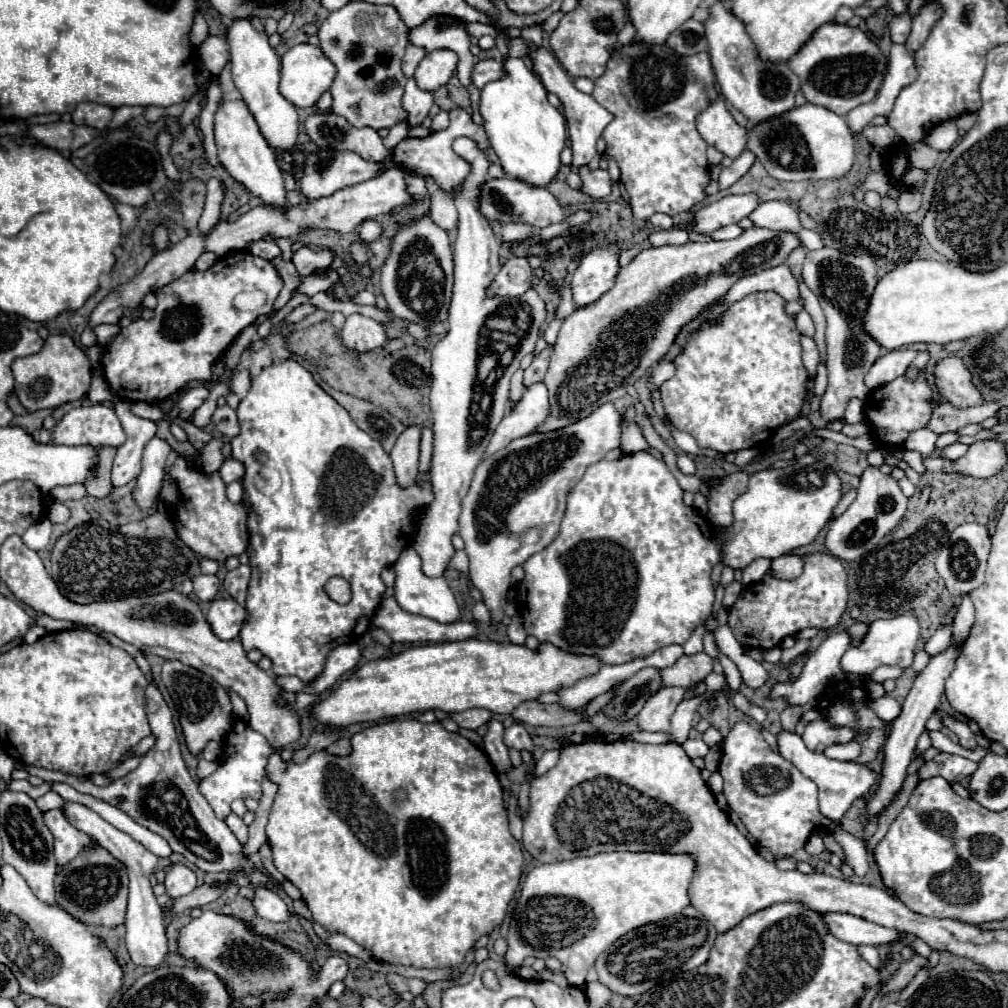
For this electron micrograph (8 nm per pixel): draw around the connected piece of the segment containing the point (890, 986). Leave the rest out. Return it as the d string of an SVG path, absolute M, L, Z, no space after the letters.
M916 953L908 963L904 963L904 965L890 977L890 981L880 989L880 993L886 995L886 993L890 993L890 991L900 991L900 989L904 989L904 987L914 979L914 975L916 975L922 967L926 967L926 965L928 965L928 959Z

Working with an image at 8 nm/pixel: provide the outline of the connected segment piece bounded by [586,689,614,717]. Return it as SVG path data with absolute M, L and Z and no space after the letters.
M610 689L608 693L604 693L604 695L596 697L594 701L590 701L588 707L586 707L586 715L588 715L588 717L594 717L594 715L596 715L596 713L598 713L610 699L612 699L612 693L614 693L614 689Z

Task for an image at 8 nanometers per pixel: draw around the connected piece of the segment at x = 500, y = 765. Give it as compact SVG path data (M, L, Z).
M490 721L488 723L488 729L486 729L486 735L484 735L484 751L486 755L490 757L494 769L498 773L508 773L514 769L514 765L510 763L510 757L508 757L508 747L504 745L502 741L504 737L504 727L500 721Z

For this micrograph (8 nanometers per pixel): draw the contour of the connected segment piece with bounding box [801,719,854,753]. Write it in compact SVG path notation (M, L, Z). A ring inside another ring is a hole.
M816 719L806 725L801 736L805 745L812 751L822 753L824 747L836 745L836 743L848 743L854 737L854 731L848 727L832 727L824 719Z

